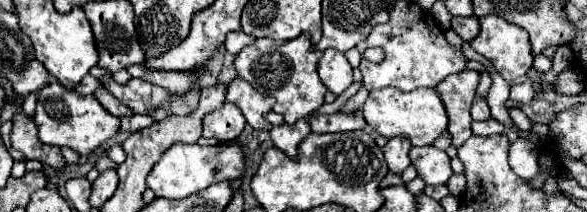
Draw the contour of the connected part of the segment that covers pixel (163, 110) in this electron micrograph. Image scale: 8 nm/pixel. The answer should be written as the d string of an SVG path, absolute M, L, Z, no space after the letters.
M107 74L99 82L115 94L133 114L147 114L155 122L161 122L173 114L187 116L197 110L199 104L199 84L191 86L185 94L169 94L165 88L145 82L141 78L131 78L125 86L111 80Z

